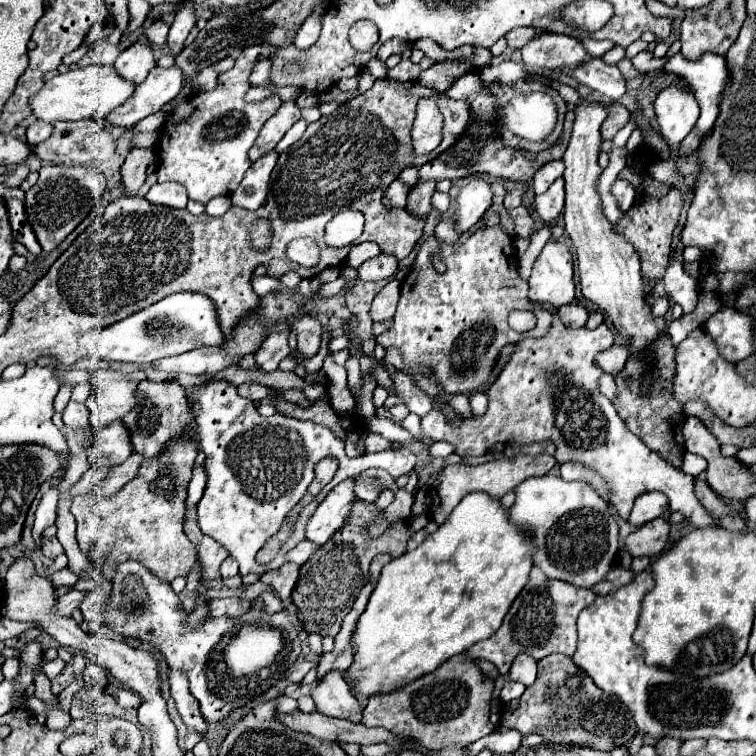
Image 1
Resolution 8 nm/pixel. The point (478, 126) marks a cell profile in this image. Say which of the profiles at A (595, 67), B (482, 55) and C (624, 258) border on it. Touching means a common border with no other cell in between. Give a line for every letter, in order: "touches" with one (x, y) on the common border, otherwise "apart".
A: apart
B: touches (457, 78)
C: touches (565, 149)

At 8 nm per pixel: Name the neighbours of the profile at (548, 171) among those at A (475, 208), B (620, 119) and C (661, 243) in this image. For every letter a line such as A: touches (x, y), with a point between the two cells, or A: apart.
A: apart
B: apart
C: apart

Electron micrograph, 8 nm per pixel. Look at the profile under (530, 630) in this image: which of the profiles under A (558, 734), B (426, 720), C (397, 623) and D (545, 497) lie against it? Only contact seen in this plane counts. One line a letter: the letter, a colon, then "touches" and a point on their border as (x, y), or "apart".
A: touches (554, 653)
B: touches (471, 657)
C: touches (505, 614)
D: touches (559, 579)

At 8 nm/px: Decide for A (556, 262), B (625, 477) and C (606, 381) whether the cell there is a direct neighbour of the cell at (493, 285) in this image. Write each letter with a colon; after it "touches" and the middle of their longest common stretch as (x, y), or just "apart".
A: touches (527, 294)
B: touches (539, 336)
C: apart

